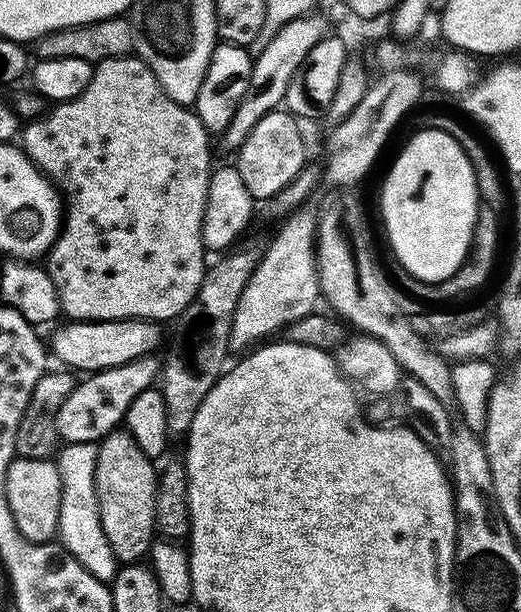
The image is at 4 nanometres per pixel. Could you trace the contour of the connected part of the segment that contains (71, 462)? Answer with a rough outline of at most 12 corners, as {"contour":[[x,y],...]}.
{"contour":[[64,443],[58,539],[94,577],[118,564],[96,504],[94,443]]}

